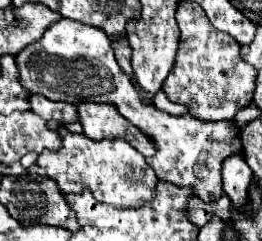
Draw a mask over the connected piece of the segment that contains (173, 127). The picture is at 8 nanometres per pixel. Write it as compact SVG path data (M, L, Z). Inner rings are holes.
M58 20L46 28L38 42L28 44L16 54L18 80L28 94L40 94L48 100L58 102L102 102L114 104L118 112L130 120L144 136L148 136L156 146L156 156L146 158L160 182L170 182L176 186L190 186L194 194L206 204L212 204L222 196L222 162L232 154L242 152L240 130L232 122L202 124L192 116L172 116L152 104L146 104L132 80L120 64L116 62L114 50L106 34L98 28L78 24L74 20ZM70 62L70 64L68 64Z

